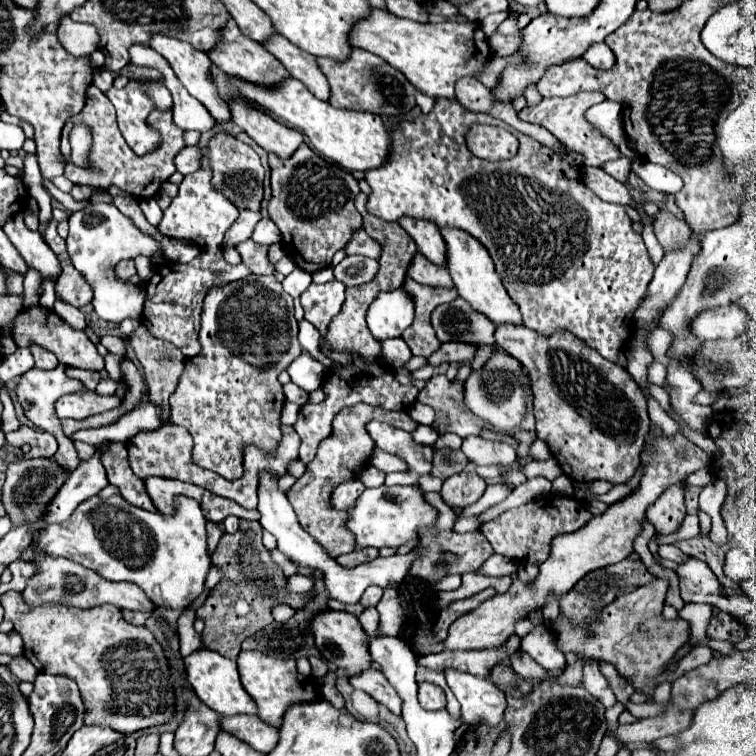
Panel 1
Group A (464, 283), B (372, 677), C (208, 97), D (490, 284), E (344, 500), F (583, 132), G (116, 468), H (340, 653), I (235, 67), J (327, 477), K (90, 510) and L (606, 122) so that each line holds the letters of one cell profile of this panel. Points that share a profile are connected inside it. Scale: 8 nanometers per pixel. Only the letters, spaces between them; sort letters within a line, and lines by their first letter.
A D
B
C
E
F
G
H
I
J
K
L

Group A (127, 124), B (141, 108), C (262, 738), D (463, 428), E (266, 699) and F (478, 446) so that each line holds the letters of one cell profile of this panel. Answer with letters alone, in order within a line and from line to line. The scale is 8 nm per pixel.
A B
C
D
E
F

